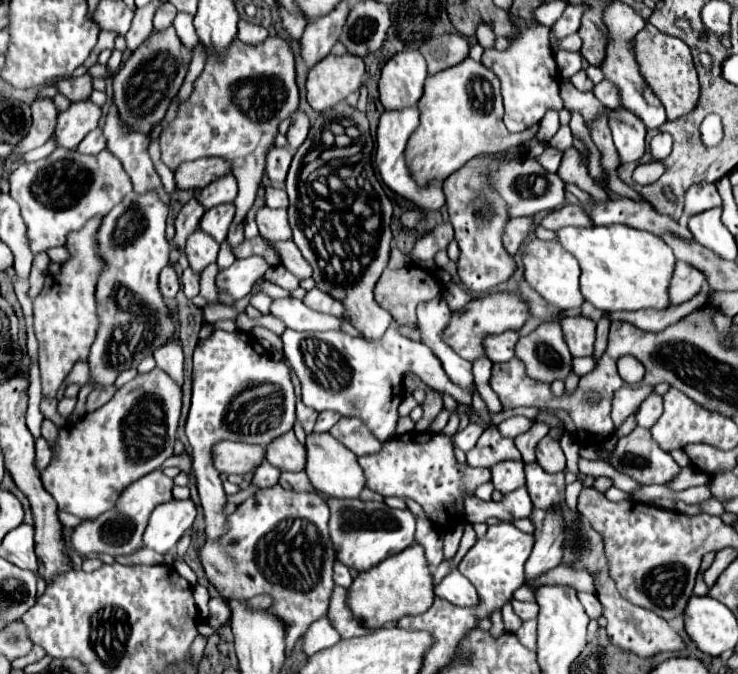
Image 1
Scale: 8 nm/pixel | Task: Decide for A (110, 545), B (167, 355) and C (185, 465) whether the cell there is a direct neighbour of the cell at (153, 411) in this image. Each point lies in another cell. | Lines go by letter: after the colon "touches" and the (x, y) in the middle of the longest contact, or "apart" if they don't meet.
A: touches (121, 493)
B: touches (168, 375)
C: touches (166, 459)

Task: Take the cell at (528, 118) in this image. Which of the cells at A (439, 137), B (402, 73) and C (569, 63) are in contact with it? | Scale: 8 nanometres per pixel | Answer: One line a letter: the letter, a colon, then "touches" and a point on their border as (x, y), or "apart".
A: touches (502, 102)
B: apart
C: touches (556, 66)

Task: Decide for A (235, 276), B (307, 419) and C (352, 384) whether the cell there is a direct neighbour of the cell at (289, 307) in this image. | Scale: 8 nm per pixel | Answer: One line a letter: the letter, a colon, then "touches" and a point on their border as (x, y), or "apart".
A: apart
B: apart
C: touches (312, 330)

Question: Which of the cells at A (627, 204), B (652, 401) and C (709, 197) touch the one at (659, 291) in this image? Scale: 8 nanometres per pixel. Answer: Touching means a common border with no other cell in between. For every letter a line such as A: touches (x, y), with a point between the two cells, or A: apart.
A: touches (630, 226)
B: apart
C: apart

